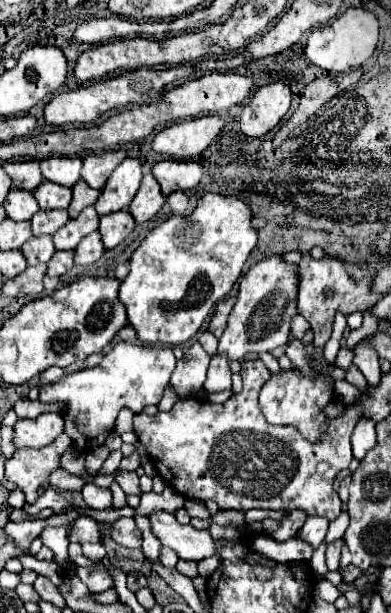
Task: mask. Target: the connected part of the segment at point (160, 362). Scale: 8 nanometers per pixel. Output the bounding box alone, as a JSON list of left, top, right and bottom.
[40,342,176,452]

